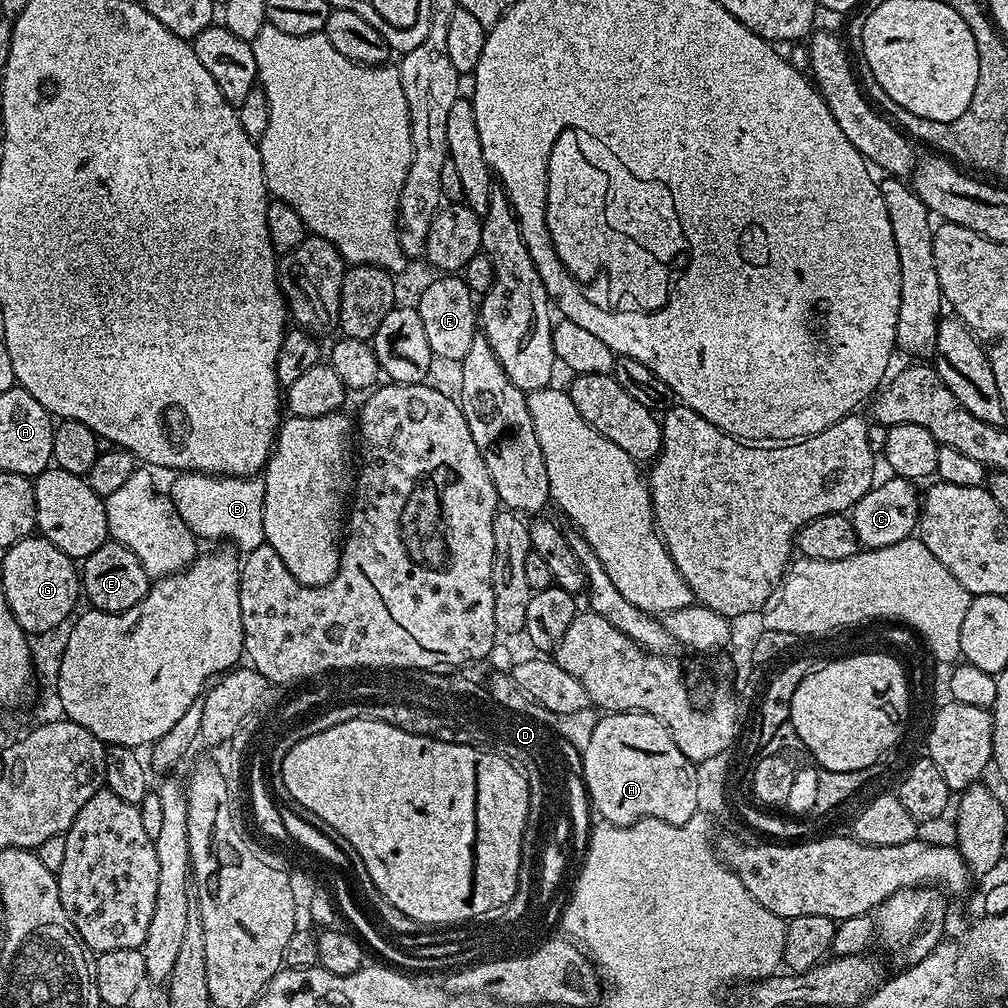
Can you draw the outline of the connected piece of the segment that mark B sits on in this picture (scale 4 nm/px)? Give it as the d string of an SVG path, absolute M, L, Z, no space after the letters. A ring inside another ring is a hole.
M182 472L171 477L172 485L166 488L166 493L169 499L174 504L174 509L178 512L178 515L186 526L190 528L193 534L201 541L204 540L220 540L216 542L228 542L224 540L233 540L237 544L237 549L244 548L245 553L250 553L258 547L259 544L265 543L264 539L264 527L262 526L262 510L264 509L264 481L256 476L209 476L207 472Z

